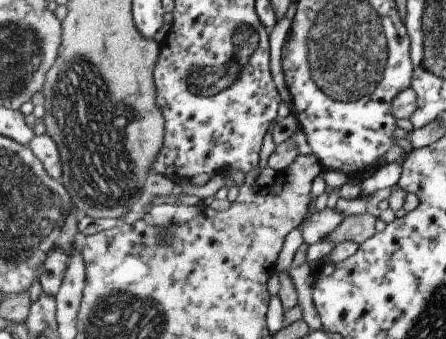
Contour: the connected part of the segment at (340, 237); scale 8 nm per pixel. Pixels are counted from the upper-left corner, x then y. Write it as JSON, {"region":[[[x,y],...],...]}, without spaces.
{"region":[[[374,213],[350,215],[327,238],[332,240],[334,244],[340,244],[344,240],[352,240],[361,245],[377,233],[376,224],[378,224],[378,217]]]}

